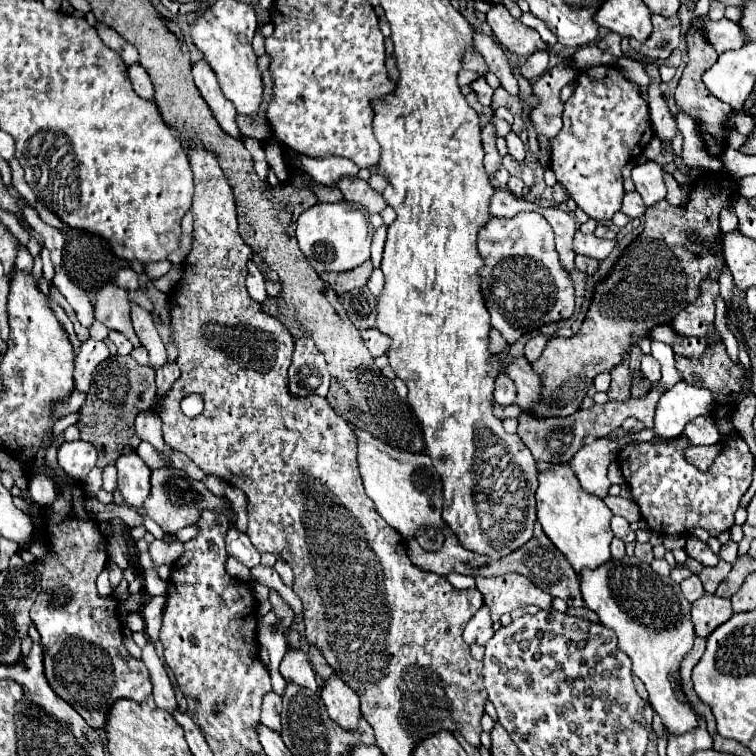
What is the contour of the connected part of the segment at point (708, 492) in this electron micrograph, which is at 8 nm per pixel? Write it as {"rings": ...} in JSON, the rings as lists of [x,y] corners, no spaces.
{"rings":[[[677,437],[671,443],[629,443],[619,453],[617,463],[643,519],[653,531],[661,535],[683,535],[701,527],[709,531],[709,535],[717,537],[733,527],[733,515],[739,507],[739,499],[753,481],[755,459],[743,439],[731,439],[711,465],[711,471],[703,473],[683,459],[683,447],[689,447],[683,437]]]}

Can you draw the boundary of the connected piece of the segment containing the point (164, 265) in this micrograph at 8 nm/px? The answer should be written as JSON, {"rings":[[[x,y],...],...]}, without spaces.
{"rings":[[[159,261],[159,263],[145,263],[143,267],[145,267],[145,273],[149,275],[149,279],[157,279],[171,269],[171,263],[169,261]]]}

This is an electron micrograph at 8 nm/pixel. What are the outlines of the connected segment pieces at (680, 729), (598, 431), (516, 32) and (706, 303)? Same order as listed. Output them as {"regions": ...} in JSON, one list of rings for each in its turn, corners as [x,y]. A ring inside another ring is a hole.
{"regions":[[[[625,557],[625,559],[619,559],[619,565],[615,565],[615,563],[617,563],[615,559],[609,559],[607,563],[599,565],[597,569],[585,567],[579,571],[583,601],[591,611],[595,611],[599,615],[599,621],[605,627],[611,627],[615,631],[615,635],[619,639],[619,649],[631,657],[633,673],[645,683],[645,687],[649,691],[649,703],[663,719],[663,725],[667,727],[667,731],[677,733],[677,735],[687,733],[687,731],[695,729],[697,715],[691,711],[691,705],[681,703],[677,699],[677,695],[673,693],[673,683],[669,681],[669,673],[679,671],[679,663],[693,647],[695,631],[693,631],[693,623],[691,623],[691,613],[689,613],[691,603],[683,597],[681,587],[675,581],[671,581],[671,577],[655,575],[655,571],[651,571],[651,567],[647,563],[641,563],[637,557]]],[[[653,385],[651,393],[645,395],[643,399],[629,399],[629,401],[609,401],[605,405],[593,405],[591,409],[581,409],[569,417],[549,417],[549,419],[539,419],[527,413],[519,415],[519,427],[517,427],[517,435],[521,437],[521,441],[529,447],[529,451],[533,453],[533,457],[537,461],[545,461],[545,463],[563,463],[569,461],[581,447],[583,447],[583,437],[585,435],[595,435],[595,437],[605,437],[611,431],[619,429],[623,425],[623,421],[627,417],[635,417],[639,419],[645,427],[653,427],[653,413],[655,413],[655,405],[659,401],[663,393],[659,391],[657,385]]],[[[495,5],[487,13],[487,21],[497,41],[519,57],[527,57],[535,51],[551,51],[551,47],[539,37],[535,29],[529,29],[519,19],[511,17],[503,5]]],[[[711,277],[703,279],[699,285],[699,297],[673,317],[671,327],[683,335],[695,335],[695,337],[711,335],[713,319],[715,319],[713,301],[717,295],[719,295],[717,279]]]]}

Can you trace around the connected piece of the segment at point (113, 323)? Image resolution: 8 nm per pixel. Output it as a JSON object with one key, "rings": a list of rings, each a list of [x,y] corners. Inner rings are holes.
{"rings":[[[109,283],[105,285],[95,299],[94,317],[103,323],[107,329],[115,329],[119,333],[123,333],[135,347],[139,347],[139,339],[133,331],[131,325],[131,317],[129,317],[129,297],[127,297],[127,289]],[[109,289],[109,291],[103,291]]]}

